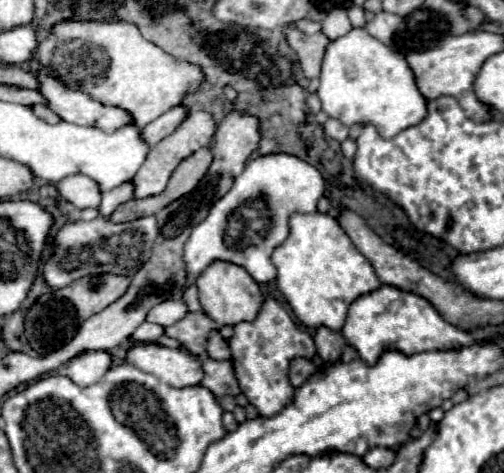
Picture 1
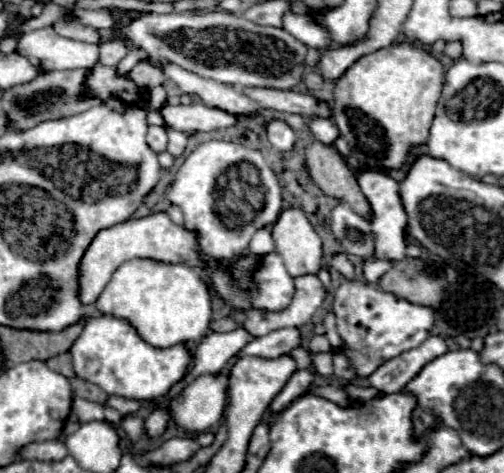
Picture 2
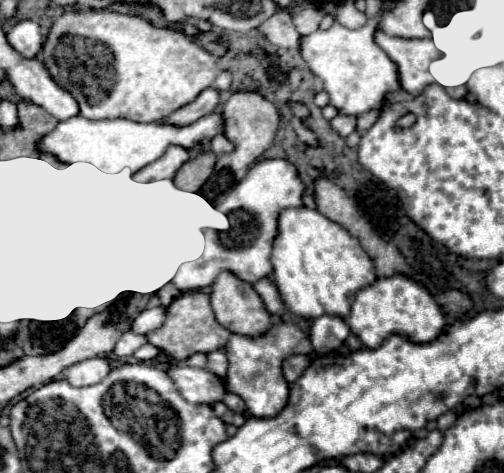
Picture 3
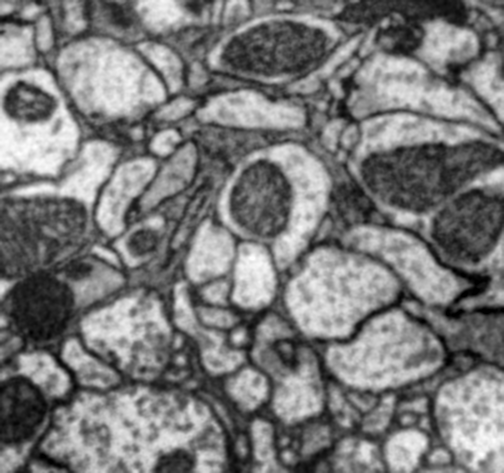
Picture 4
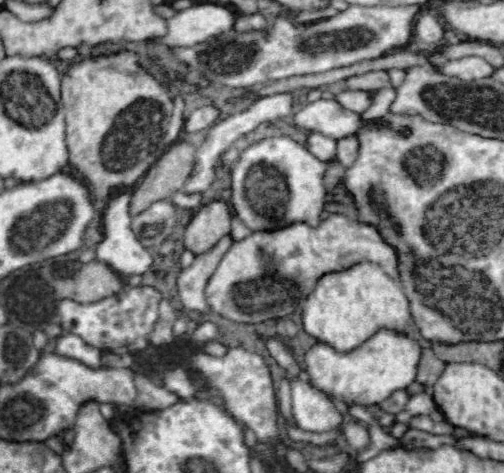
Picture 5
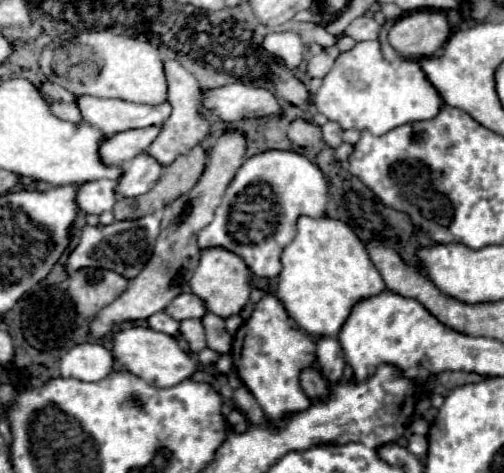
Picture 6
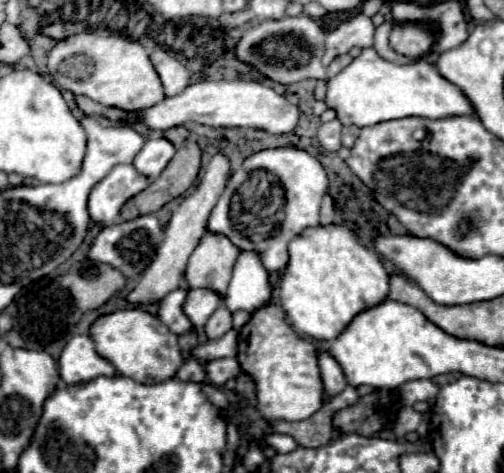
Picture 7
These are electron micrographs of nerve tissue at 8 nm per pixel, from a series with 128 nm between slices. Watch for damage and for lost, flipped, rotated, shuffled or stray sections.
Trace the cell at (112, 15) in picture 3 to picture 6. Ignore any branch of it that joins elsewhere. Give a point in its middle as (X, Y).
(98, 64)

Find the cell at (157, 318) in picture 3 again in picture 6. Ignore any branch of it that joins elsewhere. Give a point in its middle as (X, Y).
(186, 306)

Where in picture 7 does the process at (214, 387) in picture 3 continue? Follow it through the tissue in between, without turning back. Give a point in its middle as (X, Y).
(138, 345)

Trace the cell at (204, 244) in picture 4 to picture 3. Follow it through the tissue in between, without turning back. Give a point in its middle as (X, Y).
(237, 306)

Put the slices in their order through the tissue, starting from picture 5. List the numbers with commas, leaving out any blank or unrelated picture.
5, 2, 4, 7, 6, 1, 3

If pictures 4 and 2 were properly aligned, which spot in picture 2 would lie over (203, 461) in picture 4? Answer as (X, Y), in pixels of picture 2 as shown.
(300, 461)

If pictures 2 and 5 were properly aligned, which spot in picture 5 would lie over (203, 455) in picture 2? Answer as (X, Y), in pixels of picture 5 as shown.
(300, 455)

